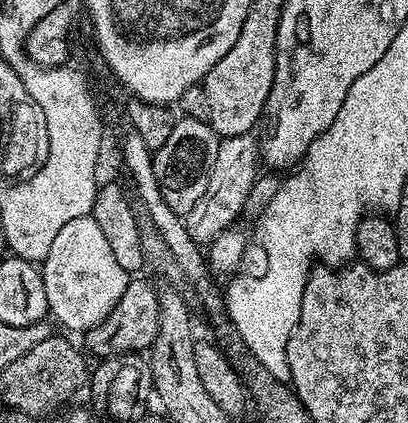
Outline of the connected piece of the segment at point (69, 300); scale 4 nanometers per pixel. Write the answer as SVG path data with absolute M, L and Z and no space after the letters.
M91 216L70 220L55 235L51 252L47 252L39 269L47 288L47 304L52 321L80 332L88 332L106 318L111 308L119 304L119 296L123 296L131 280L129 273L119 268L118 261L111 254L107 236L103 236L102 229Z

